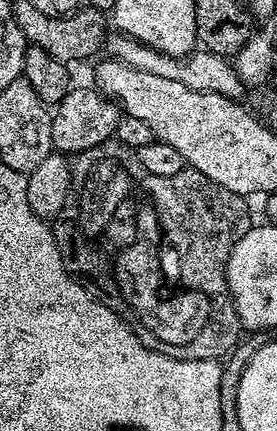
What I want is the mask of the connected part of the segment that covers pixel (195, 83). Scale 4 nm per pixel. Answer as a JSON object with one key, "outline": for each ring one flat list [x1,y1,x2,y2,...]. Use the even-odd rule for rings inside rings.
{"outline":[[115,36,110,39,110,57,118,62,129,64,133,68,141,68,145,72,153,72,153,76,165,76,165,80,177,80,185,84,185,88,197,88,201,92,217,92,226,98,242,99,245,84,239,78,234,65,228,59,202,48,196,48,182,58,174,58,171,54,162,54,152,46,146,46,136,38],[115,38,115,39,114,39]]}

